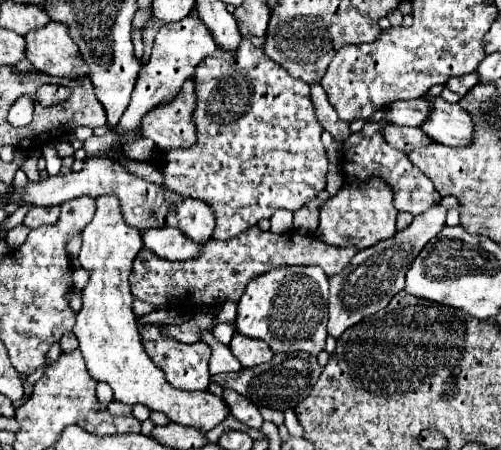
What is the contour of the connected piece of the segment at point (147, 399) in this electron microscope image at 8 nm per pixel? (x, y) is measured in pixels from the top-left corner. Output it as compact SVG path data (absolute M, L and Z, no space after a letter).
M104 195L96 199L98 209L94 219L82 231L82 251L78 261L90 271L90 283L82 289L82 311L76 315L74 335L80 341L80 351L86 359L92 379L104 381L114 391L114 401L128 405L146 405L150 411L164 413L170 421L196 427L206 433L214 429L228 417L228 407L222 399L208 391L180 391L174 389L166 379L164 371L158 369L146 355L136 315L132 311L132 293L128 285L128 275L132 271L132 261L142 249L142 231L130 227L124 221L120 203L116 195Z

